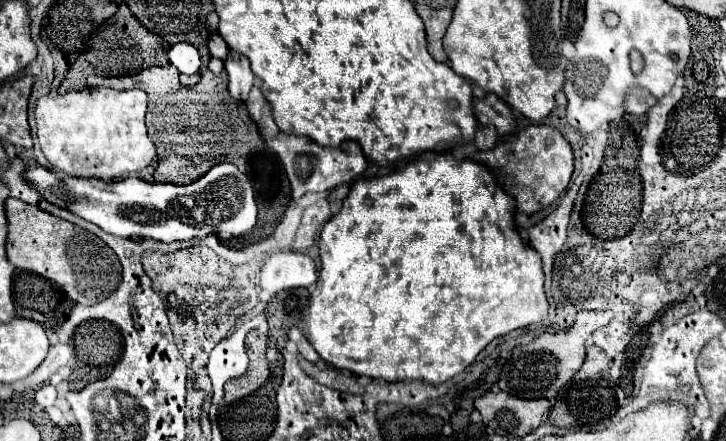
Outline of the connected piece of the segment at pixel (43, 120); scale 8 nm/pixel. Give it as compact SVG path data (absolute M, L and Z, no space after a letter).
M84 88L80 92L66 92L64 96L42 96L38 98L34 116L38 124L38 140L44 156L54 170L66 172L76 178L100 178L112 182L128 172L144 170L146 166L158 162L156 146L146 134L146 104L148 94L144 90L126 90L118 92L112 88Z

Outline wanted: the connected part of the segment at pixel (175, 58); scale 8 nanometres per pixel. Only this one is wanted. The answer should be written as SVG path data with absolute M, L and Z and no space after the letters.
M180 42L170 46L168 50L168 60L178 68L180 74L196 74L200 68L200 56L198 50L192 44Z

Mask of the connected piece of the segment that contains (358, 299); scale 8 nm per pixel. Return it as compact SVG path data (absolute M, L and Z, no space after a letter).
M436 154L434 160L414 160L404 168L396 168L386 176L362 178L356 180L342 202L338 214L334 214L322 234L320 234L320 276L316 290L310 294L308 306L302 314L302 332L312 342L314 350L320 358L340 370L350 370L352 374L368 376L374 380L400 382L400 380L420 380L424 384L442 384L452 376L464 372L466 366L474 362L474 358L498 336L504 336L512 330L526 328L530 324L542 322L548 316L548 300L544 292L544 270L542 258L532 246L528 246L520 234L512 214L512 198L500 190L496 178L492 178L492 170L488 166L480 166L474 160L456 160L452 154Z

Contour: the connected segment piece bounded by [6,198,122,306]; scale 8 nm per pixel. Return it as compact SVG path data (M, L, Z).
M8 198L6 200L6 216L8 216L8 260L20 268L20 270L28 270L34 272L54 284L58 284L68 296L72 296L72 300L76 300L78 304L84 306L92 306L100 300L106 300L116 288L114 284L120 284L122 280L122 264L118 260L118 256L114 254L114 250L102 242L100 238L96 238L92 232L68 222L68 220L60 220L44 210L40 210L38 206L20 202L18 198Z

